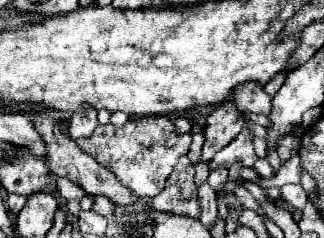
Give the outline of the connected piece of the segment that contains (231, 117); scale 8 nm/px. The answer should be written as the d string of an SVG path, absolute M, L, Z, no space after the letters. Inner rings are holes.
M226 101L220 107L216 107L206 117L206 129L204 129L204 145L202 145L202 157L194 163L196 169L196 185L200 187L210 173L210 161L216 151L226 147L242 129L244 129L244 117L234 107L234 101Z

